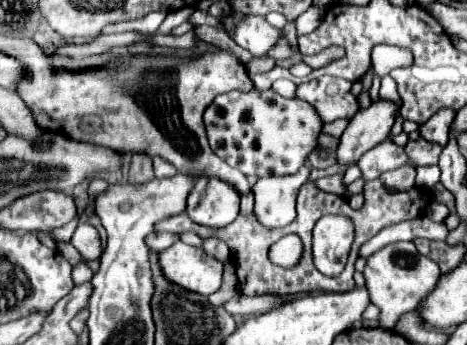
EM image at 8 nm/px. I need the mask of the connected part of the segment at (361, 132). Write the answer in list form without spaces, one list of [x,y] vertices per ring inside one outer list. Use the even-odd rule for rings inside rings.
[[[388,100],[372,102],[370,108],[356,112],[348,128],[340,136],[336,162],[344,166],[352,166],[360,160],[364,152],[368,152],[384,138],[388,138],[396,112],[398,112],[398,106]]]

